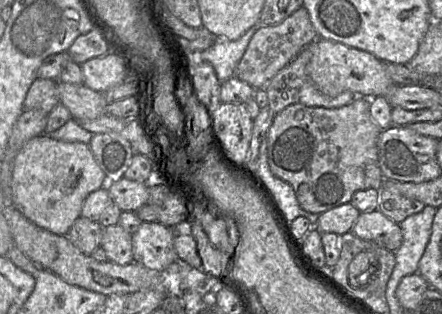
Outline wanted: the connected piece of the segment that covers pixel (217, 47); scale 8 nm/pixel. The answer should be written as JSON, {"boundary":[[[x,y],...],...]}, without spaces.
{"boundary":[[[261,22],[254,24],[237,40],[230,40],[225,36],[216,36],[214,44],[206,50],[193,51],[194,62],[209,62],[216,73],[220,84],[235,75],[235,69],[242,58],[250,39],[261,28]]]}

